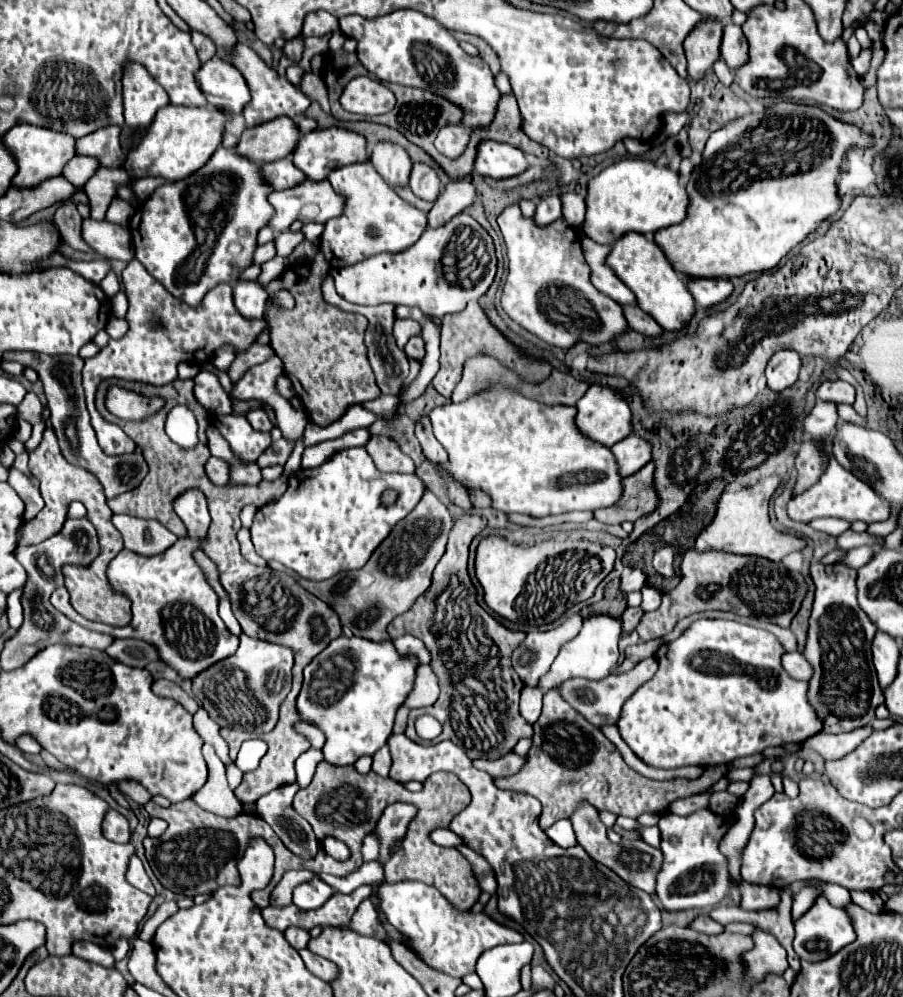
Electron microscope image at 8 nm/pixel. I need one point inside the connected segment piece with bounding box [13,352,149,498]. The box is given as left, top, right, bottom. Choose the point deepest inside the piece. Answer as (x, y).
(61, 374)

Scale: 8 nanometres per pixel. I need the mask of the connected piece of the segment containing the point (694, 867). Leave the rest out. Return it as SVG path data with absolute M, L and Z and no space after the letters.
M709 808L695 810L689 816L661 816L657 826L663 838L663 868L657 876L657 896L667 910L713 908L723 898L727 898L733 886L733 878L729 874L727 858L719 850L719 842L734 822L734 816L719 816Z

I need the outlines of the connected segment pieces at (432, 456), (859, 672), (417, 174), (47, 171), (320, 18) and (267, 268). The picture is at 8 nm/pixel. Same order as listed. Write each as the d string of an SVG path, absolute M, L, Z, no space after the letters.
M423 420L421 424L417 424L417 438L421 442L421 448L423 448L423 454L429 462L433 464L445 464L447 462L447 452L445 448L437 442L437 438L433 436L431 432L431 422L429 420Z
M811 564L815 590L805 658L815 668L809 680L809 702L821 714L823 732L851 732L875 718L875 708L885 702L871 662L871 640L877 632L857 604L857 570L847 564Z
M413 164L411 170L411 188L413 192L423 200L435 200L441 188L441 180L437 176L437 170L429 164Z
M17 124L3 136L3 142L9 146L9 150L15 154L19 162L19 172L13 178L13 186L37 186L37 182L61 174L65 162L69 162L69 158L75 156L77 140L69 134L39 128L33 124Z
M317 10L305 16L303 24L303 36L325 36L339 30L337 18L325 10Z
M275 256L269 262L263 264L263 272L261 272L261 276L257 278L263 286L267 286L275 276L279 276L283 270L288 267L288 261L285 258Z

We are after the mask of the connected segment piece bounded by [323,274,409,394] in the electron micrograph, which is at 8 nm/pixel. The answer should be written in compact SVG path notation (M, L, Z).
M331 274L325 278L323 282L323 298L328 304L337 304L341 310L349 310L349 312L359 312L369 320L367 332L365 332L365 346L367 346L367 356L371 362L371 368L375 372L377 378L377 386L381 388L383 394L399 394L405 386L405 378L409 374L409 360L405 356L405 350L401 350L395 344L393 338L393 322L395 322L395 304L377 304L377 306L355 306L351 302L343 302L339 300Z

